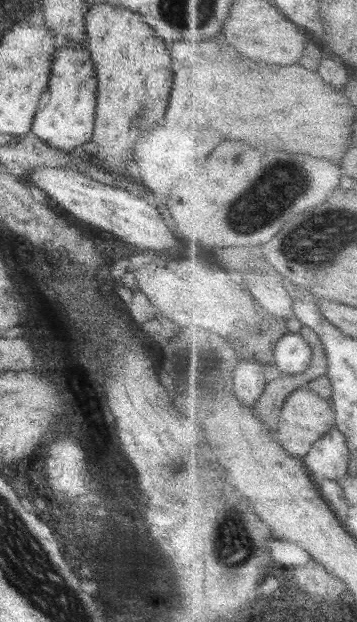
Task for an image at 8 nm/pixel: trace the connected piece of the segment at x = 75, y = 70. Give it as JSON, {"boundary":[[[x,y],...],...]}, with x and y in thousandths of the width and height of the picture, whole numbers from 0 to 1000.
{"boundary":[[[165,72],[146,98],[140,125],[129,150],[118,154],[104,182],[98,183],[87,211],[120,227],[160,240],[204,244],[224,243],[232,230],[258,223],[263,191],[272,169],[272,135],[263,101],[244,82],[241,72]]]}

